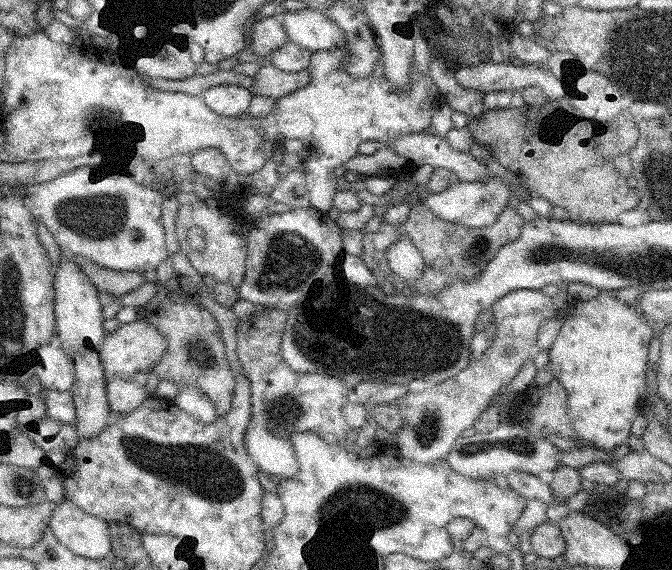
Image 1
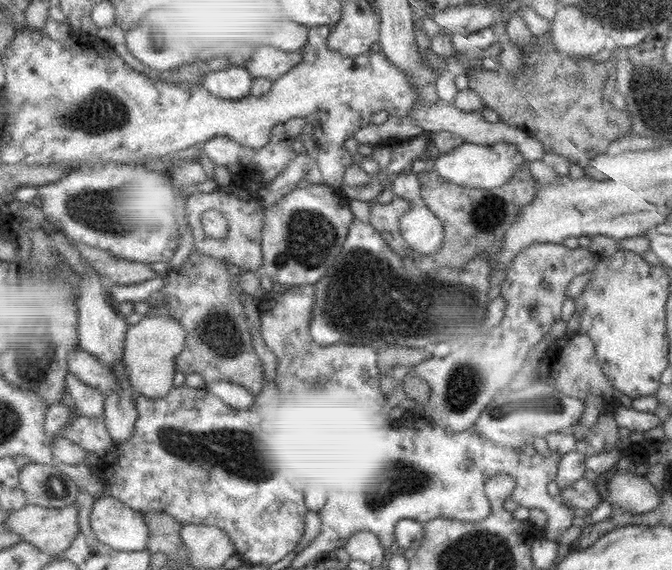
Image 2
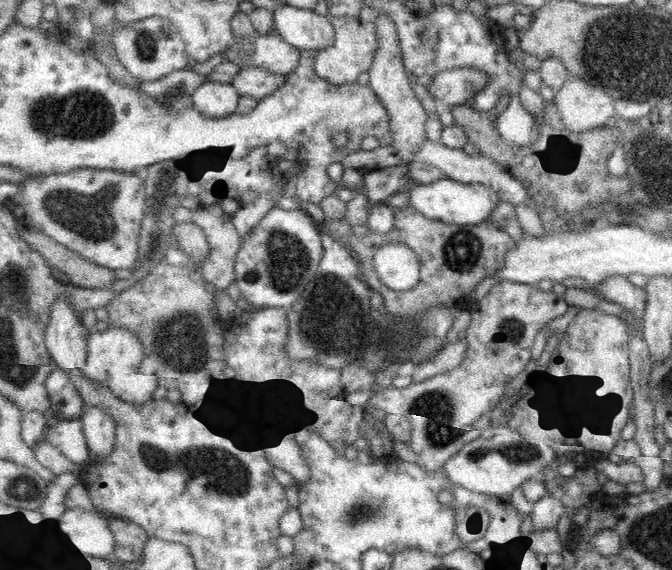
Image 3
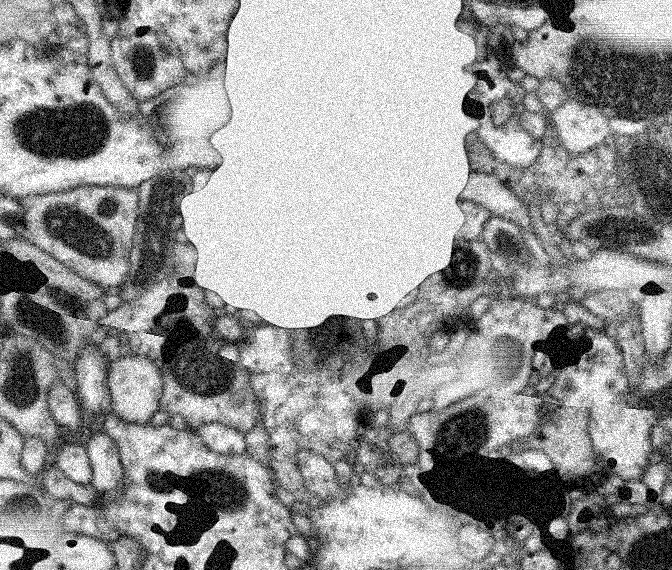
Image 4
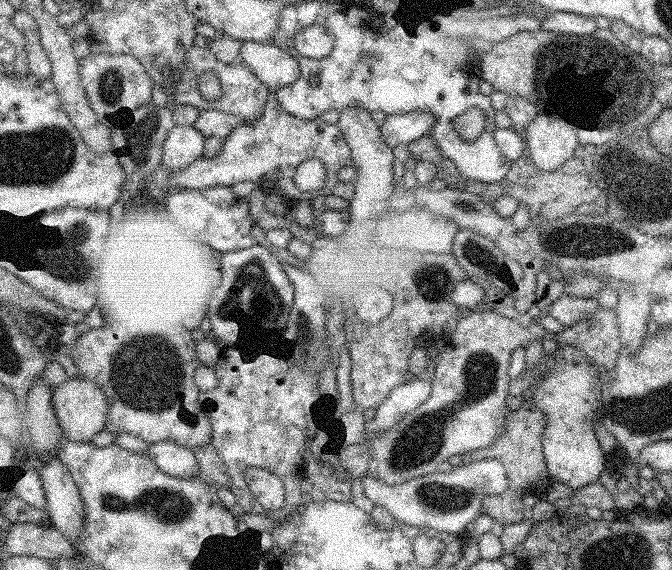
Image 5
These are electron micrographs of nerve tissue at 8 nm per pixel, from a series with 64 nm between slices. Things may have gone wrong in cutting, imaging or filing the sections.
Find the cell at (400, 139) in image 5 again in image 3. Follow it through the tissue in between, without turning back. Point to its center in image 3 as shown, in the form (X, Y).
(455, 87)

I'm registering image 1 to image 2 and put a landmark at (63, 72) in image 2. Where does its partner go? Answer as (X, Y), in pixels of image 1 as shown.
(62, 74)

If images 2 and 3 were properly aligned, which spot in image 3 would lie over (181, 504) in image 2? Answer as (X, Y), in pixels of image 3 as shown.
(153, 516)

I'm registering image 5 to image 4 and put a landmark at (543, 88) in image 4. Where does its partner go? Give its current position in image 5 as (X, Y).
(512, 101)

